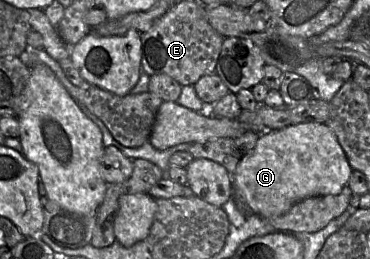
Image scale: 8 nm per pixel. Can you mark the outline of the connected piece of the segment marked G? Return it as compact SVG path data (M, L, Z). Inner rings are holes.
M292 124L260 134L255 147L237 165L234 190L253 213L273 218L303 199L338 195L348 185L352 171L337 136L326 124Z

